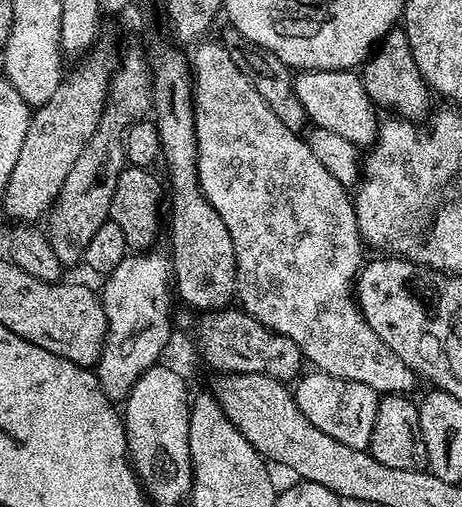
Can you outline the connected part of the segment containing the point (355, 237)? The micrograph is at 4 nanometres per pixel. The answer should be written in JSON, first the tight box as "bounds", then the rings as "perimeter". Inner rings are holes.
{"bounds":[189,41,417,396],"perimeter":[[[200,41],[194,47],[196,50],[190,51],[189,54],[191,80],[195,91],[195,131],[197,132],[197,152],[199,153],[199,183],[209,200],[209,204],[213,204],[213,208],[217,208],[217,216],[221,216],[221,220],[225,220],[225,228],[229,228],[229,236],[233,240],[233,252],[235,253],[237,290],[241,298],[243,294],[242,309],[256,318],[262,326],[268,326],[276,334],[289,336],[289,340],[293,340],[293,344],[297,344],[297,348],[302,352],[304,359],[310,365],[311,362],[315,365],[312,367],[316,371],[345,380],[353,380],[357,384],[369,384],[369,388],[373,388],[376,394],[380,396],[411,392],[415,382],[417,383],[417,375],[407,367],[405,360],[401,360],[401,356],[397,356],[397,352],[393,352],[393,348],[389,348],[389,344],[385,344],[385,340],[381,340],[381,336],[377,336],[377,332],[373,332],[373,328],[369,328],[365,316],[359,310],[359,303],[355,296],[355,283],[365,262],[365,257],[363,258],[365,243],[363,237],[359,235],[355,203],[348,187],[337,184],[337,180],[333,180],[333,175],[314,158],[307,141],[300,137],[296,131],[285,128],[285,124],[281,124],[281,120],[277,120],[277,116],[270,110],[269,104],[265,104],[265,100],[261,100],[257,88],[253,88],[253,84],[249,84],[249,80],[245,80],[241,68],[237,68],[237,64],[233,64],[233,60],[229,60],[229,52],[225,52],[222,41],[207,41]]]}

